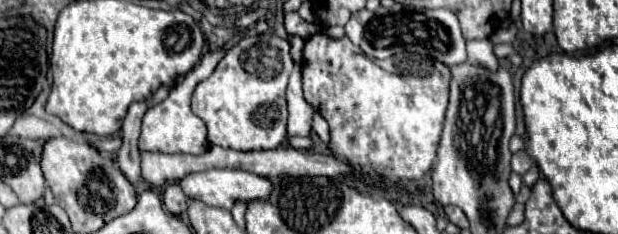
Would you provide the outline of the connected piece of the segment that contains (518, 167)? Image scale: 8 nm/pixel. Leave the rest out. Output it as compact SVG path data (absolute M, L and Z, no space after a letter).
M525 150L513 154L513 160L511 160L511 166L513 166L513 172L517 174L525 174L529 168L531 168L531 158L525 154Z

